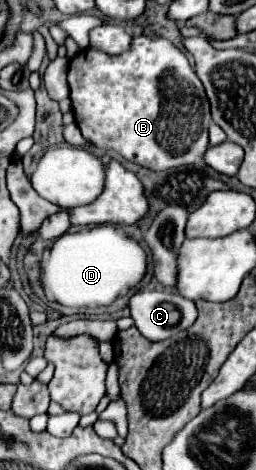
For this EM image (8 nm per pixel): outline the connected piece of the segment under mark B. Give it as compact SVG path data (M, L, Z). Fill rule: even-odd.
M134 36L130 52L124 52L120 56L108 56L104 52L86 48L70 60L68 84L74 118L82 136L98 148L118 152L128 162L160 172L178 166L190 166L198 158L202 158L208 148L210 104L204 94L202 82L198 80L186 54L166 38ZM164 80L172 80L170 96L162 92Z

